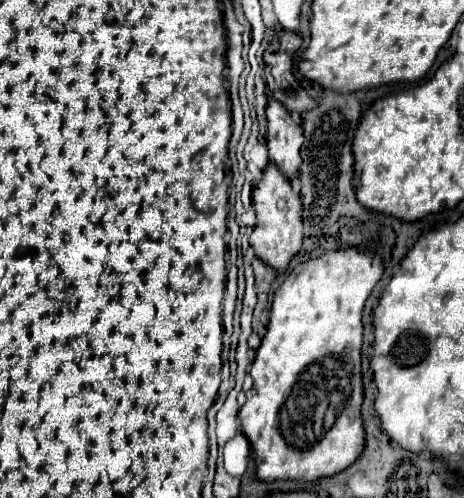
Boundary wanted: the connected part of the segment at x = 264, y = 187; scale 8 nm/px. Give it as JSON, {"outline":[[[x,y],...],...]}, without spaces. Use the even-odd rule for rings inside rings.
{"outline":[[[268,162],[262,178],[252,188],[252,204],[256,208],[256,226],[250,234],[250,246],[260,260],[276,270],[284,270],[302,246],[302,198],[292,190],[290,180],[276,164]]]}

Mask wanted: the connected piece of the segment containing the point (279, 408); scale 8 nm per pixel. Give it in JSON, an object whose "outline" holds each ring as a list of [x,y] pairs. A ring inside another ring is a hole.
{"outline":[[[346,248],[338,252],[322,254],[320,258],[314,258],[310,262],[298,264],[292,274],[280,284],[280,288],[274,294],[272,310],[270,310],[270,324],[262,338],[260,348],[256,350],[256,358],[252,362],[252,388],[246,392],[246,404],[240,408],[240,422],[242,422],[242,434],[248,438],[252,452],[254,452],[254,464],[256,464],[256,476],[262,482],[274,482],[274,480],[304,480],[304,482],[316,482],[326,476],[334,476],[342,470],[346,470],[364,450],[364,426],[360,416],[362,406],[362,374],[360,374],[360,348],[362,348],[362,310],[364,302],[370,296],[376,282],[382,278],[384,266],[382,260],[376,254],[360,252],[358,248]]]}

